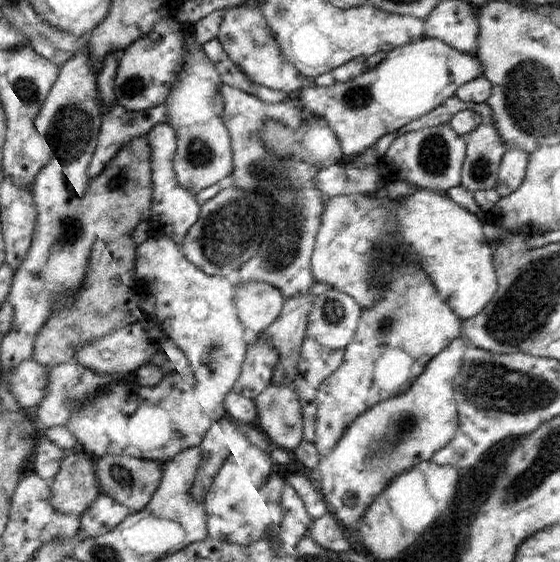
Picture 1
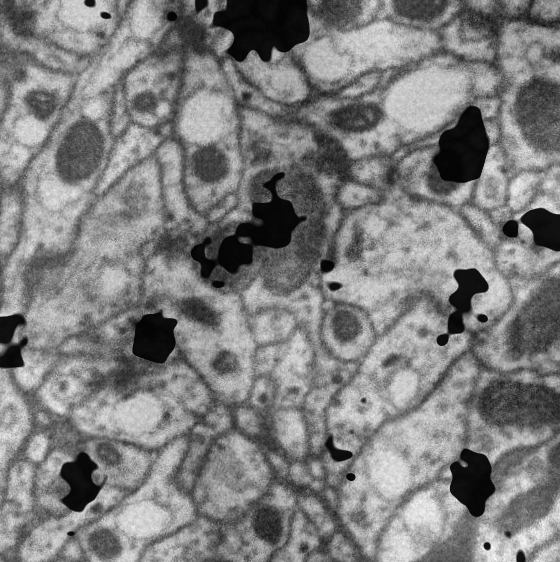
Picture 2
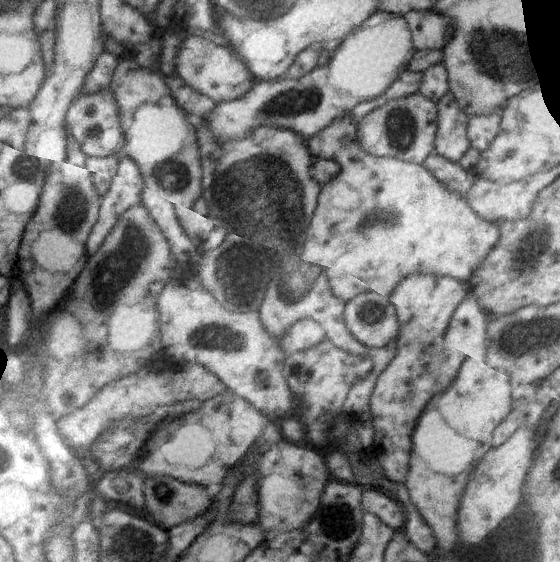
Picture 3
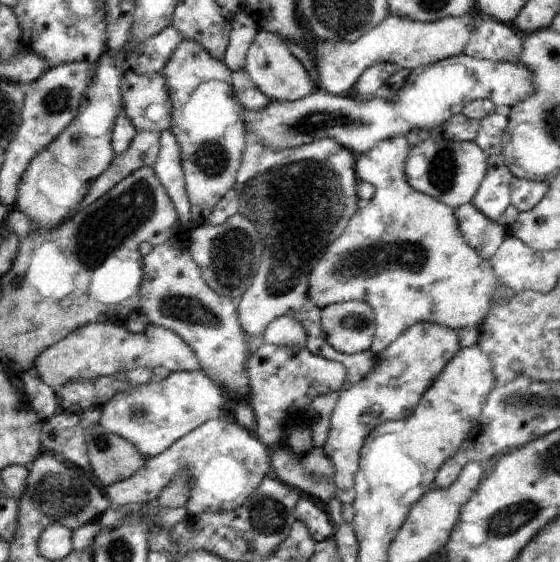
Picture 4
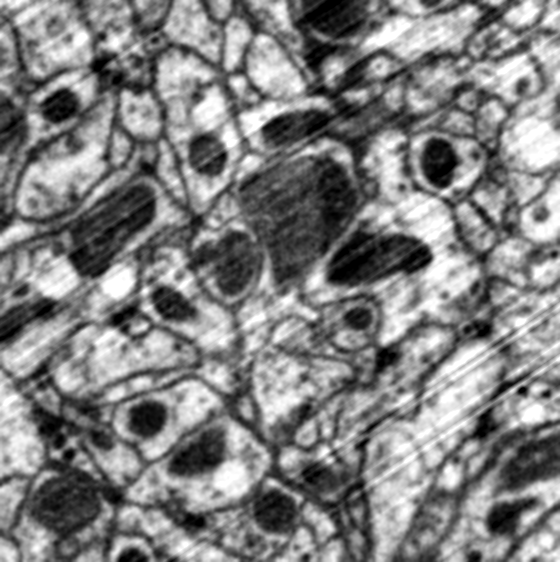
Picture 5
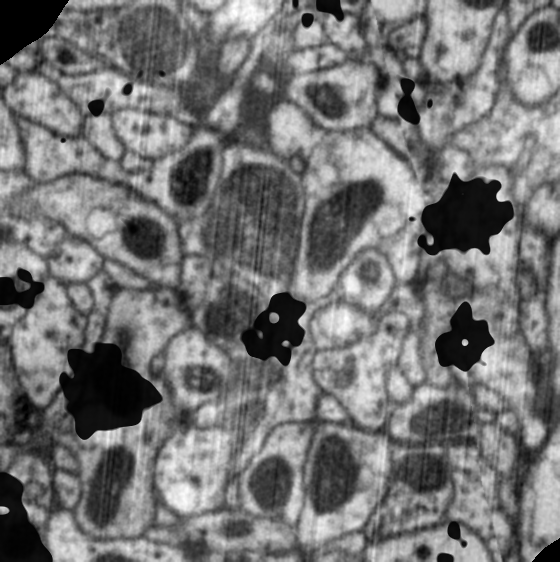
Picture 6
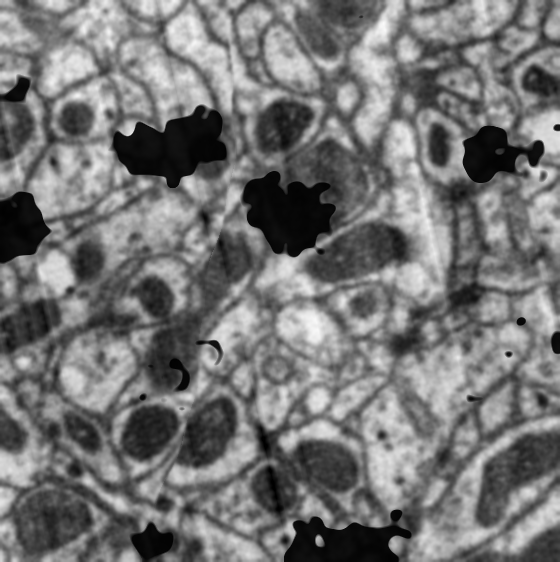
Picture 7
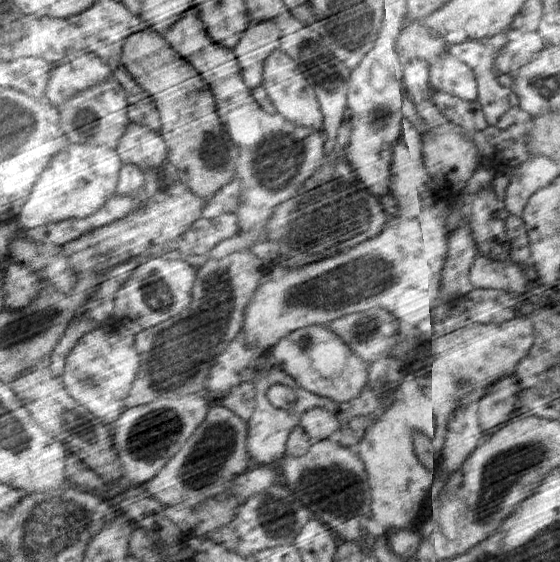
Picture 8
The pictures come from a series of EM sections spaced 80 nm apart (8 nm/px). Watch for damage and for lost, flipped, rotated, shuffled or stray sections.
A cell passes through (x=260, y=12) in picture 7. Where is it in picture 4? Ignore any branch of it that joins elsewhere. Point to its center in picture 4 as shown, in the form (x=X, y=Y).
(x=244, y=30)

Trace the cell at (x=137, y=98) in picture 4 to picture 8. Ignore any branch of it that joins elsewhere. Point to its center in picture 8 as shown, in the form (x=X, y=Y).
(x=142, y=146)

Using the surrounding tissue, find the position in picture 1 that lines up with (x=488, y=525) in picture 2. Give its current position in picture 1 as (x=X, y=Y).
(x=478, y=509)

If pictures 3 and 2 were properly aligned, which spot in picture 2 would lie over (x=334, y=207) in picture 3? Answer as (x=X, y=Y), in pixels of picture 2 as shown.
(x=361, y=231)

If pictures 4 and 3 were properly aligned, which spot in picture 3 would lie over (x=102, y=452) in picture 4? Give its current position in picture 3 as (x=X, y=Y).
(x=160, y=496)

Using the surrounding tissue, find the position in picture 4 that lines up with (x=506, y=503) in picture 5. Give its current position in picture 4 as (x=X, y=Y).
(x=500, y=509)

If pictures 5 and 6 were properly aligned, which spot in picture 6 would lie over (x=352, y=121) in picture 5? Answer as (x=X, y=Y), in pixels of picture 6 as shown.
(x=239, y=124)

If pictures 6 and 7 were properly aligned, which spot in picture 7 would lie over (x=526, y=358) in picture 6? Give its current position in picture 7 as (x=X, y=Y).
(x=414, y=499)

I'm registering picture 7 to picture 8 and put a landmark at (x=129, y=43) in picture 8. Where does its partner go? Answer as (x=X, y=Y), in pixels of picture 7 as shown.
(x=126, y=42)

